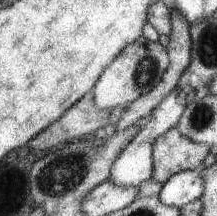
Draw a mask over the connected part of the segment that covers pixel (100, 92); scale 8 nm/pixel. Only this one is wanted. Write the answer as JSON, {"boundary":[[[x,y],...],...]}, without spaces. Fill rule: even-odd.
{"boundary":[[[141,36],[136,42],[129,44],[113,64],[102,73],[94,88],[96,104],[101,109],[129,106],[162,82],[170,63],[167,47],[162,46],[158,41],[152,42]]]}

